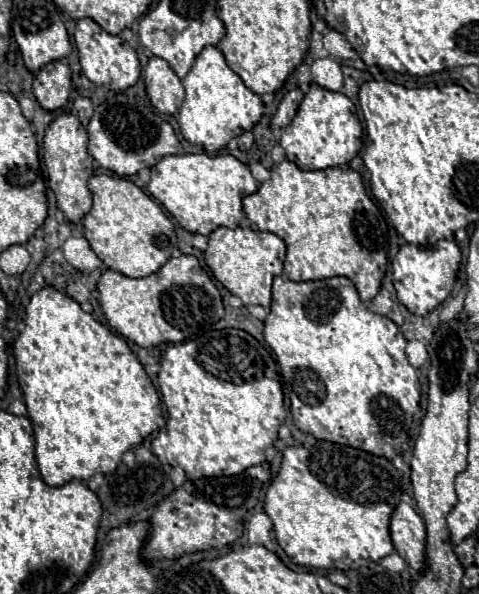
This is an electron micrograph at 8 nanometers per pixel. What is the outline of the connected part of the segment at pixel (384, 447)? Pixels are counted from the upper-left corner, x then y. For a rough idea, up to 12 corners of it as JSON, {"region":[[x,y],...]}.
{"region":[[276,276],[294,424],[376,456],[420,410],[406,338],[350,278]]}

